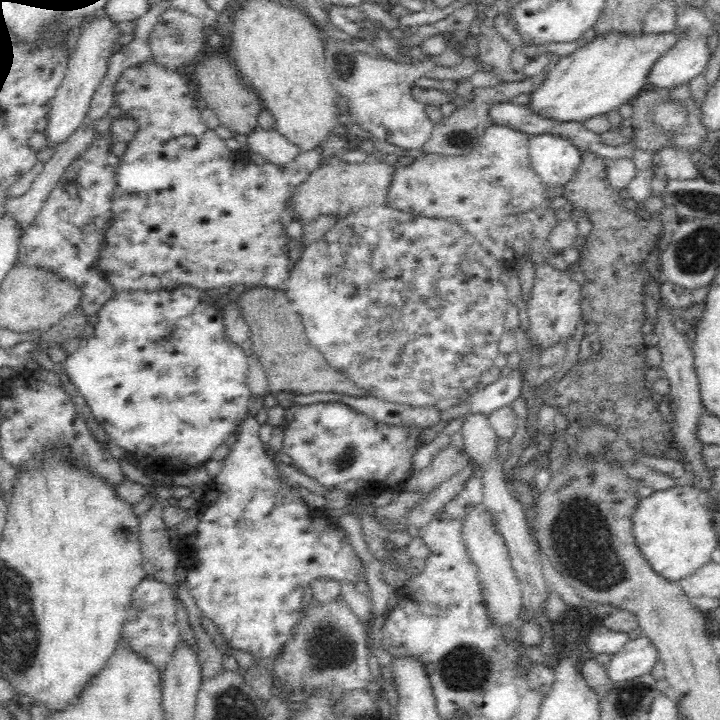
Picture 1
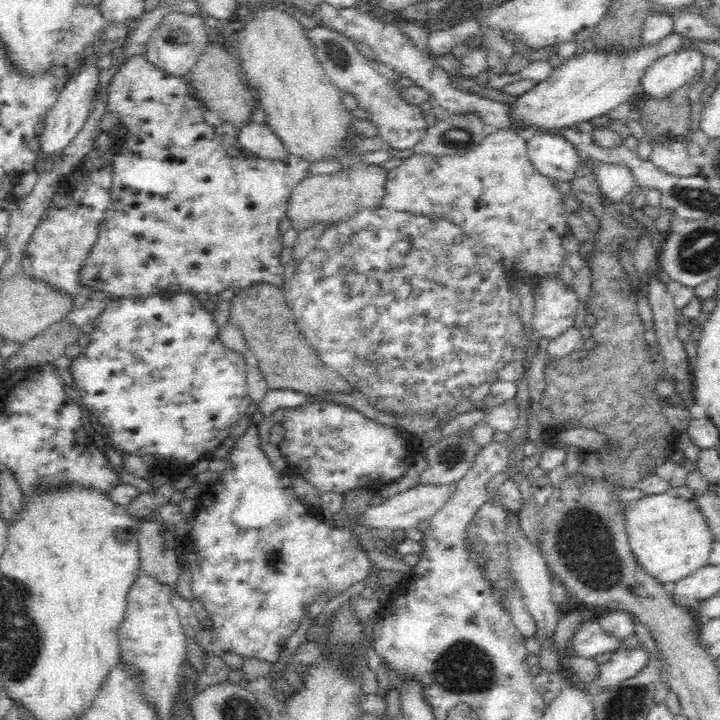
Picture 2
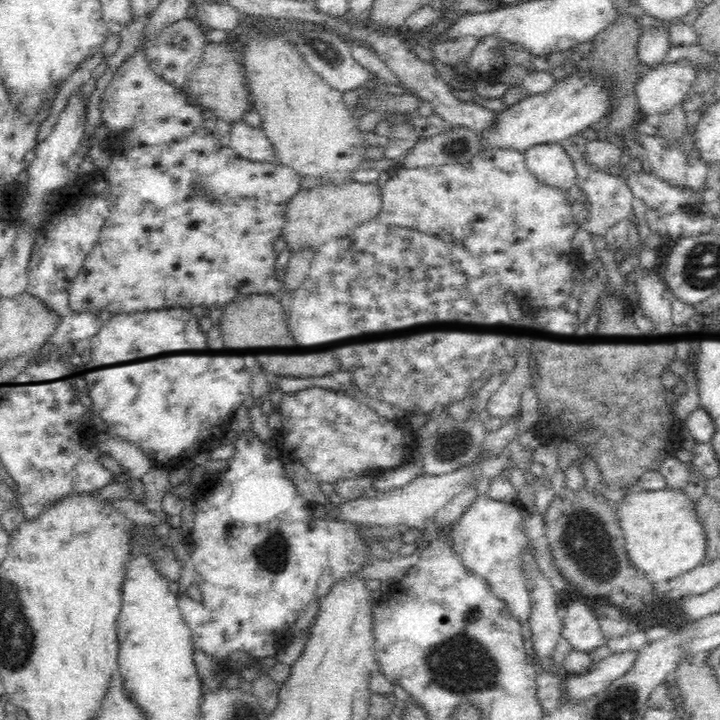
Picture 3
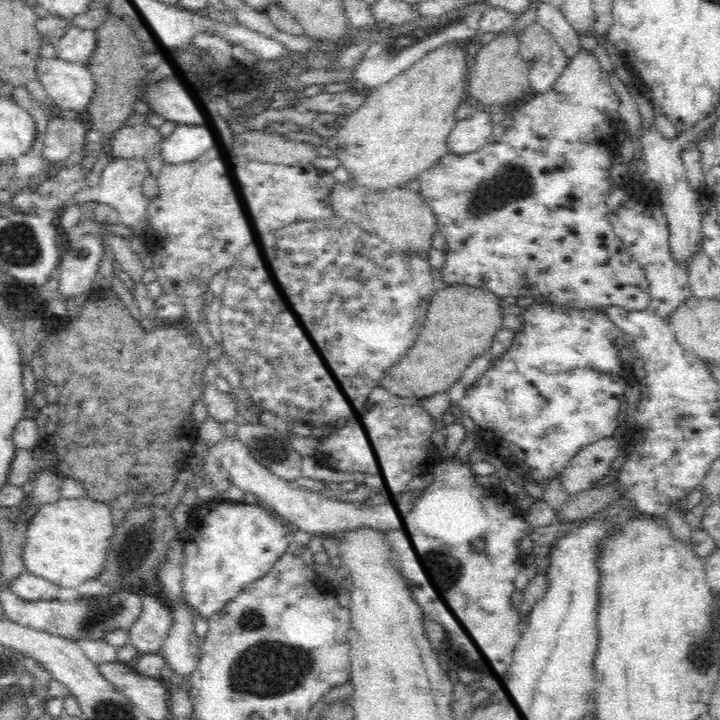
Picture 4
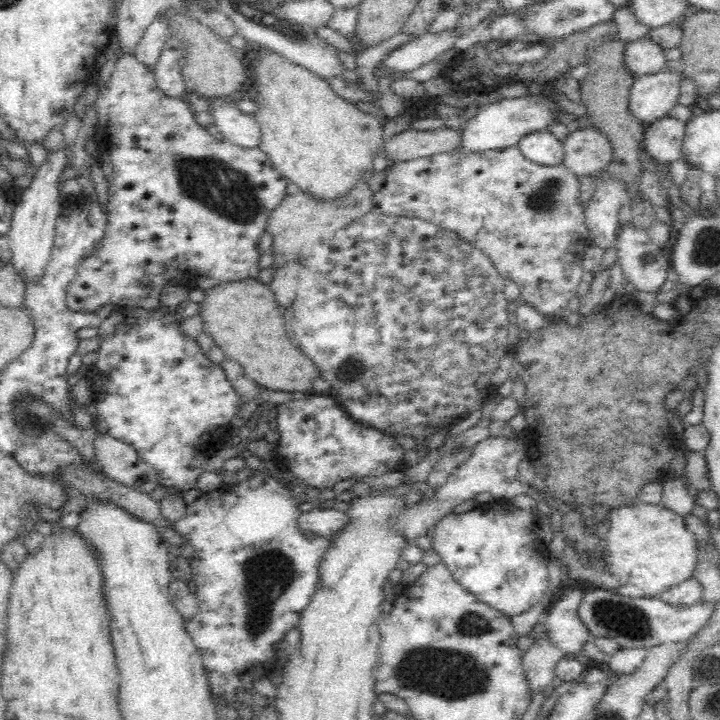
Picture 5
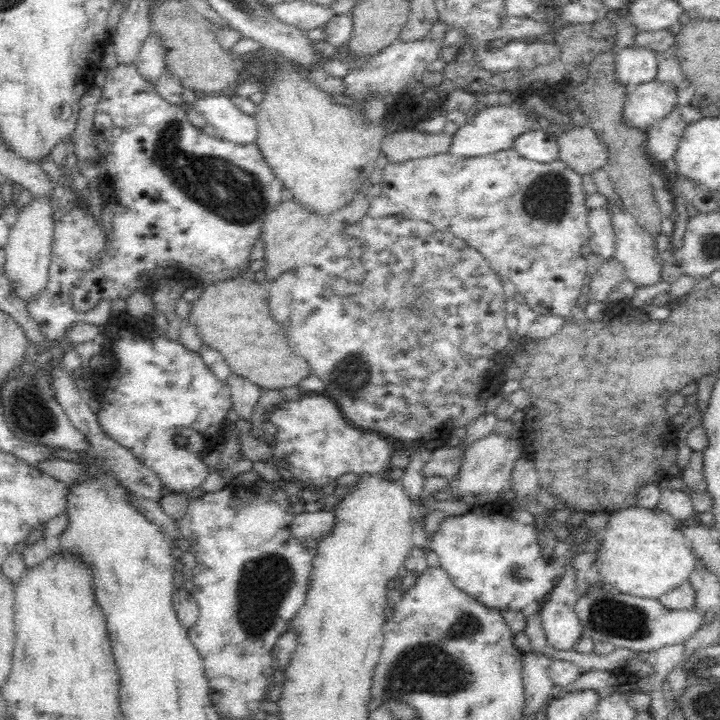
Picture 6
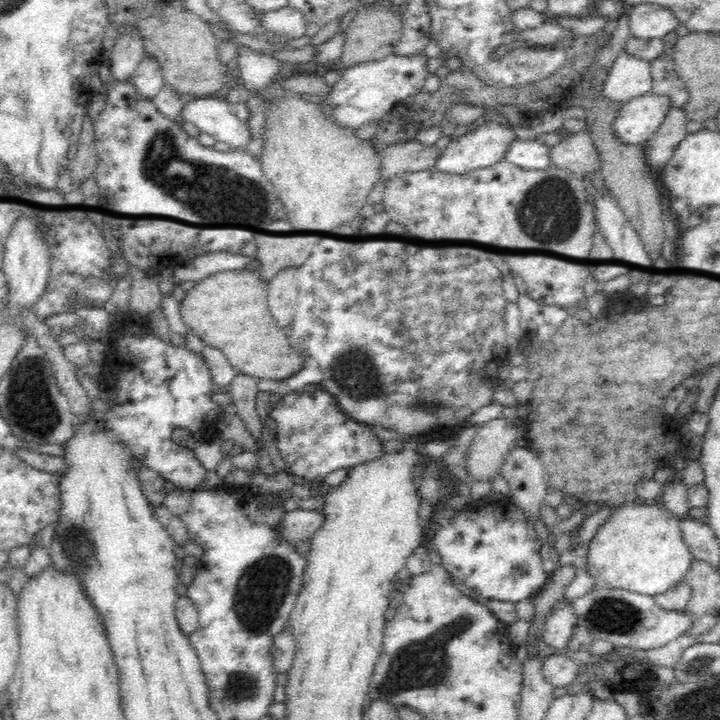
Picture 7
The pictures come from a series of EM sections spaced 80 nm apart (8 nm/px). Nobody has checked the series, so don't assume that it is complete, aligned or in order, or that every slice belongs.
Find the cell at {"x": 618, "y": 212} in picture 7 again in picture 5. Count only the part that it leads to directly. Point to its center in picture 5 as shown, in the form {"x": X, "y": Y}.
{"x": 646, "y": 264}

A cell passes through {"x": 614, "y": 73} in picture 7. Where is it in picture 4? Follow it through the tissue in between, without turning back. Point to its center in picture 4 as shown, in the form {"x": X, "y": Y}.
{"x": 75, "y": 44}

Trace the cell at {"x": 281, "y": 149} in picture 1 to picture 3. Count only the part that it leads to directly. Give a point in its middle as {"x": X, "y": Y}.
{"x": 250, "y": 143}

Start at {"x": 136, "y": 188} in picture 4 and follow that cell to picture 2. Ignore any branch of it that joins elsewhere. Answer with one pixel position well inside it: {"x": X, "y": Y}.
{"x": 616, "y": 181}

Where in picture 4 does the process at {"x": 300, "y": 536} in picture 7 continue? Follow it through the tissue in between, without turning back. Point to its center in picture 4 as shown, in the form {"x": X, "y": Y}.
{"x": 226, "y": 465}

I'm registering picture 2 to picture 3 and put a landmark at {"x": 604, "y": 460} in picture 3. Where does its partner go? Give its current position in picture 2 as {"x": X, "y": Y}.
{"x": 604, "y": 467}

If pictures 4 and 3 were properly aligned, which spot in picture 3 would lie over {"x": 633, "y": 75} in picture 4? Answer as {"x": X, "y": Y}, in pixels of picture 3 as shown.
{"x": 83, "y": 78}

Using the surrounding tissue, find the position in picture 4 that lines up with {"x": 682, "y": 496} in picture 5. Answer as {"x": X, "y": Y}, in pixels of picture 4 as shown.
{"x": 41, "y": 494}

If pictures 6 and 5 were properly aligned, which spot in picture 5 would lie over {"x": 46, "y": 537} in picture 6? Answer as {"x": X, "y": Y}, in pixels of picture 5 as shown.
{"x": 46, "y": 537}

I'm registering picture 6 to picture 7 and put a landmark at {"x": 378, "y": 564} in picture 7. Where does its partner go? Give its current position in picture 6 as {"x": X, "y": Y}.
{"x": 377, "y": 569}

